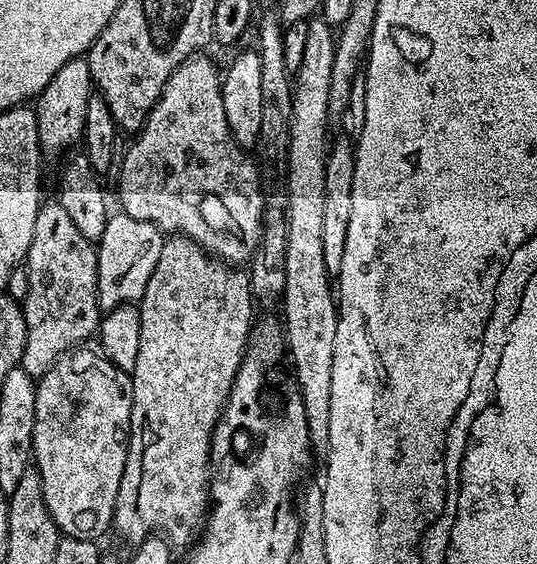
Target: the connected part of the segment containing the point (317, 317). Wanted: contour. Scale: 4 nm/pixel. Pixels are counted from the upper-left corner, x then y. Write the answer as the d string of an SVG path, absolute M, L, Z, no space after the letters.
M321 16L311 17L306 22L306 31L304 57L300 59L300 68L292 78L290 140L285 149L287 255L284 256L285 281L280 305L288 362L290 358L294 365L294 382L298 385L296 394L304 404L310 444L315 451L325 452L330 448L328 411L332 405L332 344L336 344L338 308L331 277L324 268L321 226L324 216L324 168L328 153L326 125L332 122L328 112L328 91L332 89L336 34L330 23Z

